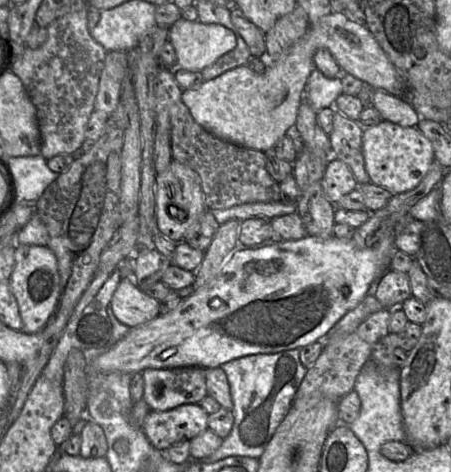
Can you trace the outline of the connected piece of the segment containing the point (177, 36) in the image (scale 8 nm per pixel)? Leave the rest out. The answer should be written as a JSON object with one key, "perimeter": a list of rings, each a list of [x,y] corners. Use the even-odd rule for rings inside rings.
{"perimeter":[[[179,19],[169,29],[177,55],[176,69],[199,71],[236,46],[234,33],[220,24]]]}

